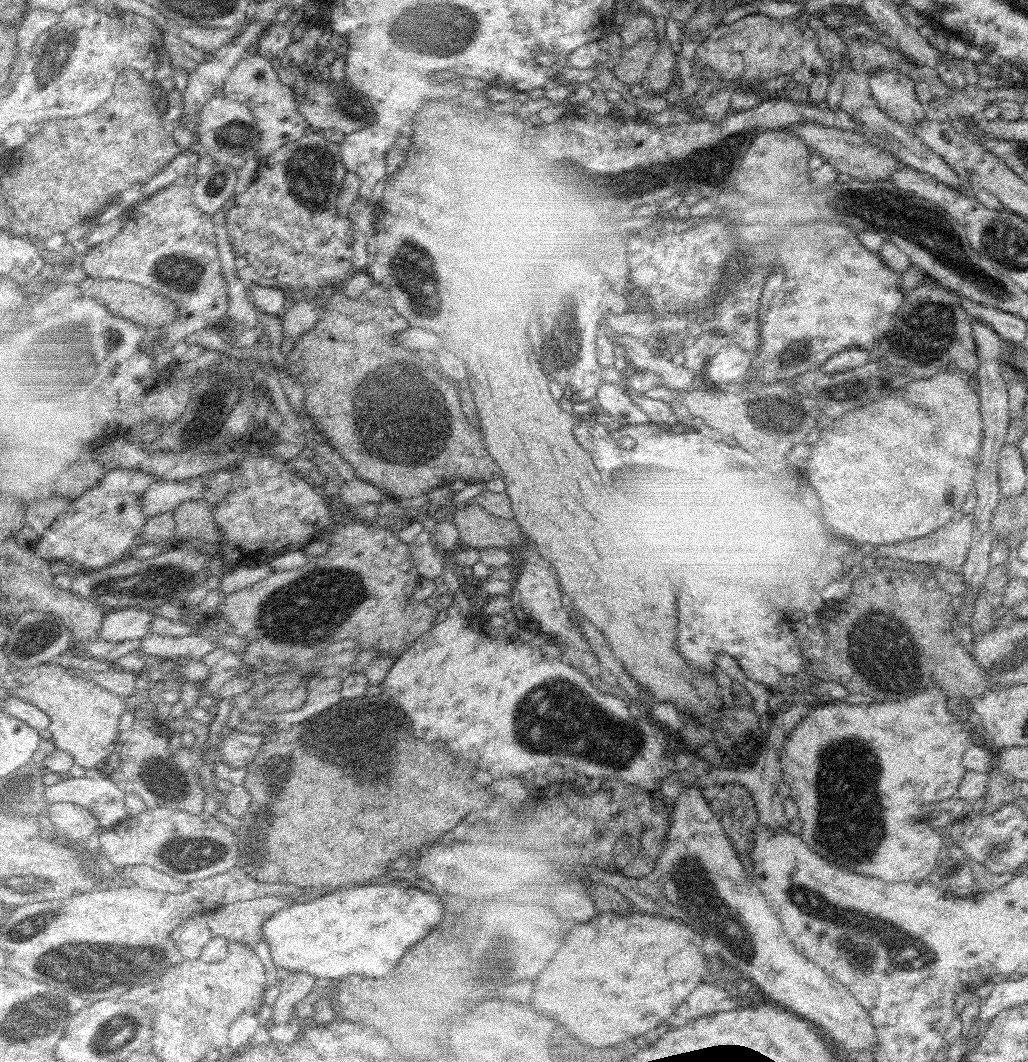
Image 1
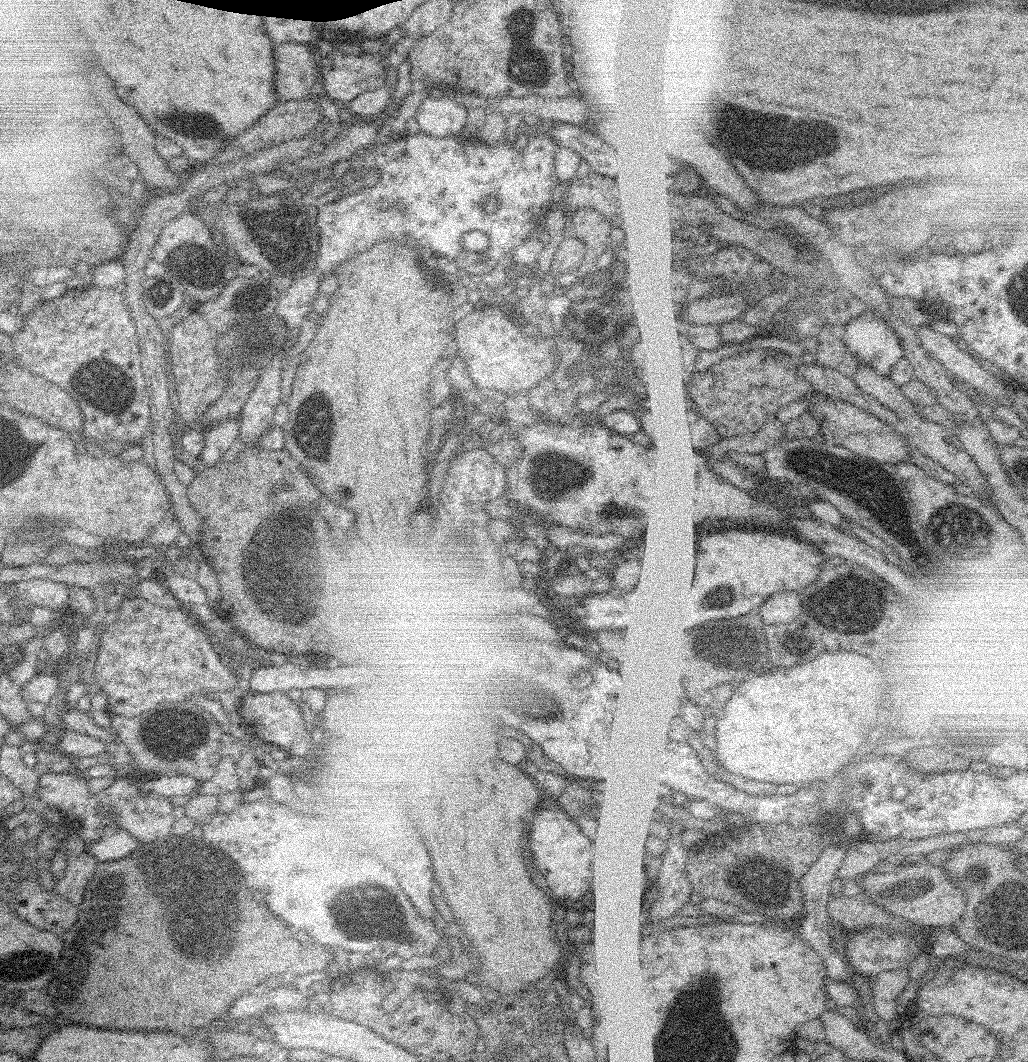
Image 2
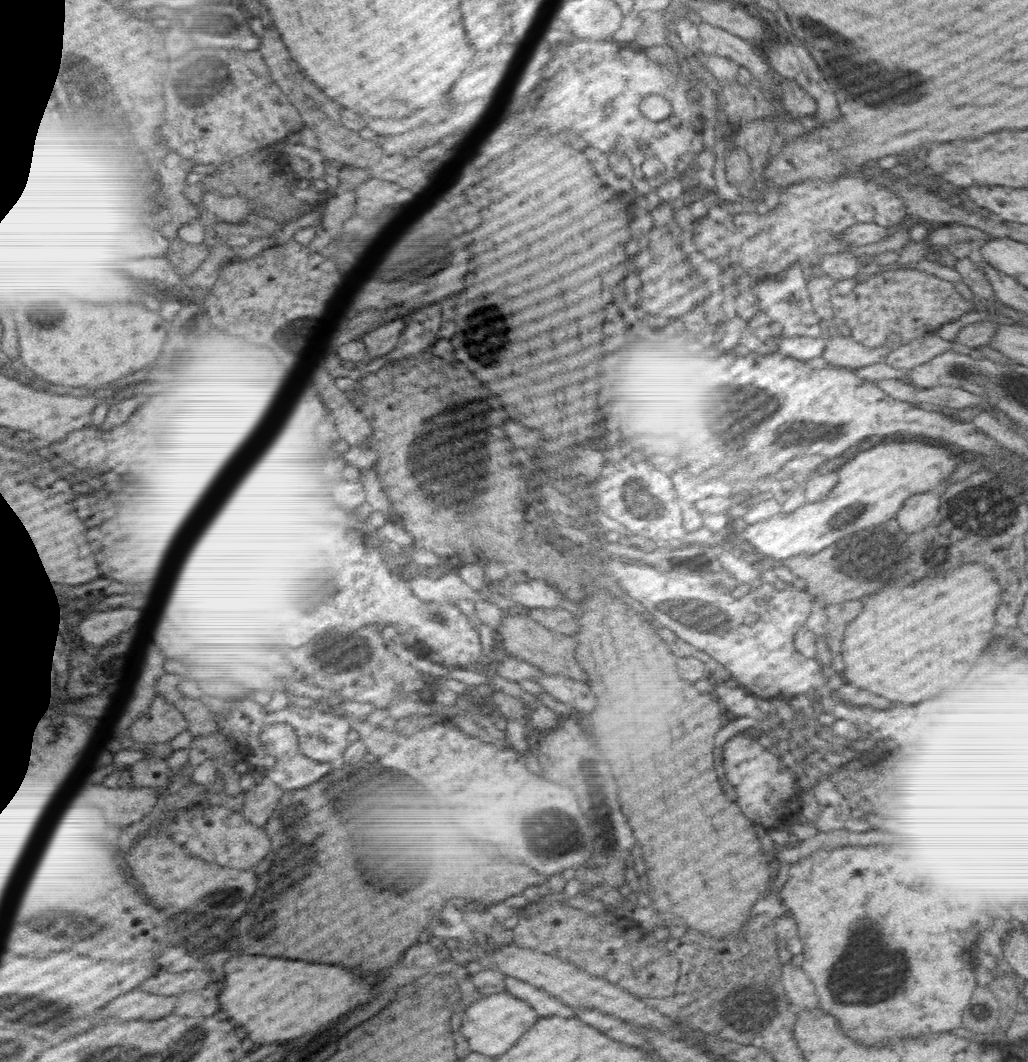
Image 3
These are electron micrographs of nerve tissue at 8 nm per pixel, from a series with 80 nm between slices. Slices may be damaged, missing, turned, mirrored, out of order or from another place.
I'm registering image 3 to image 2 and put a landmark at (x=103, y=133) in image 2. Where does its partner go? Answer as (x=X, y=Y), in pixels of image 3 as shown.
(x=283, y=108)

